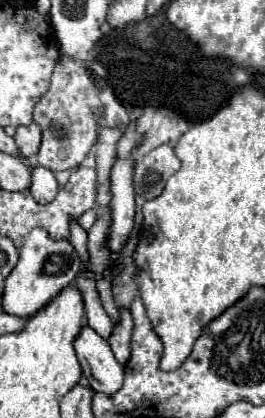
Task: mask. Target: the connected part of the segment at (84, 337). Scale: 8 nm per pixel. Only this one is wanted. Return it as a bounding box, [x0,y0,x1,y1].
[74,326,124,394]

